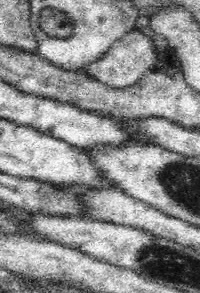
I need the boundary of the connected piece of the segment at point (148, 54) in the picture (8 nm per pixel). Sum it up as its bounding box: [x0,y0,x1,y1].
[79,30,158,89]

